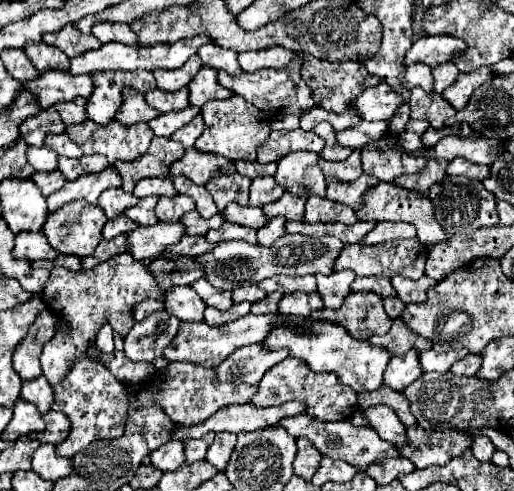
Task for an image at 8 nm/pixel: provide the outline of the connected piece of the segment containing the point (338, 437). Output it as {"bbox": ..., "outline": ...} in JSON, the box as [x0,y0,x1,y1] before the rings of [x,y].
{"bbox":[281,414,399,472],"outline":[[[301,414],[301,416],[293,416],[293,418],[281,420],[281,426],[293,438],[305,436],[323,456],[329,456],[333,460],[345,460],[347,464],[353,464],[359,472],[365,472],[375,462],[381,462],[385,458],[397,458],[399,456],[397,448],[393,444],[389,444],[387,440],[381,440],[375,430],[371,430],[371,428],[353,428],[351,420],[323,422],[323,420],[317,420],[315,416]]]}

